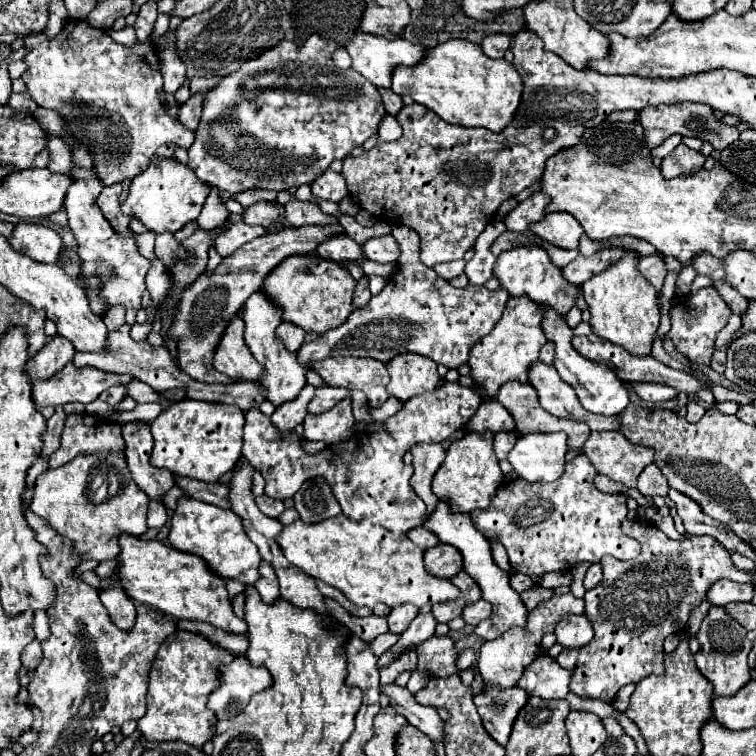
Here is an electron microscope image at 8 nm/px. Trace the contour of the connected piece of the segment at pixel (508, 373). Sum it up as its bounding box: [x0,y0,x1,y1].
[467,297,545,399]

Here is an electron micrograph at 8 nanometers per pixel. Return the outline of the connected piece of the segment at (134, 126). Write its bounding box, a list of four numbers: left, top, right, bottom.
[23,21,193,185]

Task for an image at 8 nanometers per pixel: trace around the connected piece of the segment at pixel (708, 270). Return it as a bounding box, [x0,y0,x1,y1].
[691,253,725,281]

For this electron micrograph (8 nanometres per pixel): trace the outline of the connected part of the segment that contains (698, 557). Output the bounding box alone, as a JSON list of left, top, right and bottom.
[557,519,753,703]

